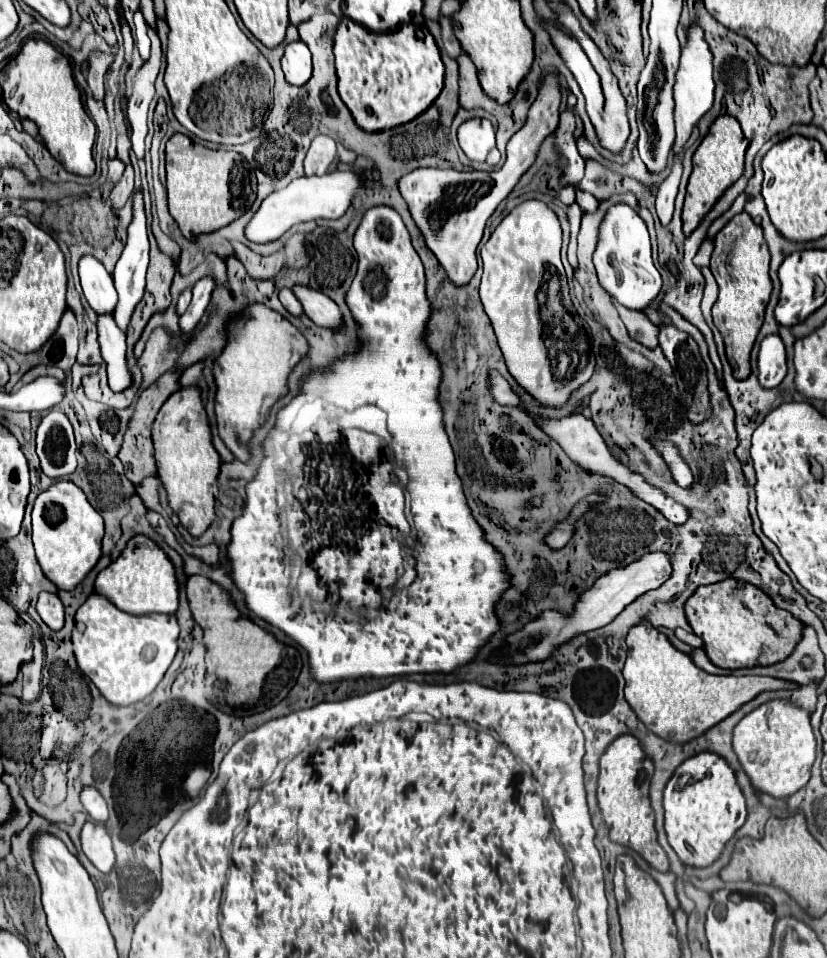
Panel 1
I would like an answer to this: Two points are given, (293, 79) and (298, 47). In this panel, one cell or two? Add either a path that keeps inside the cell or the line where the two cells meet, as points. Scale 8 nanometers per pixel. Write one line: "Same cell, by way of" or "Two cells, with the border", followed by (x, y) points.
Same cell, by way of (297, 63)

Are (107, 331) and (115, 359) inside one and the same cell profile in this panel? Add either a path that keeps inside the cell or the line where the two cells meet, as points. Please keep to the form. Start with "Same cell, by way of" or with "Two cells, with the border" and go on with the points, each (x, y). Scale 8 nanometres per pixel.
Same cell, by way of (115, 344)

